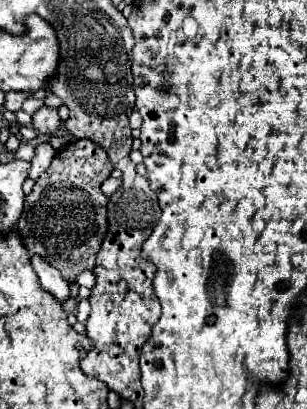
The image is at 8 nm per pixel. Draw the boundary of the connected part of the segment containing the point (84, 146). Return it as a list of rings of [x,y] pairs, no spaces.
[[[74,140],[56,152],[50,168],[36,180],[34,190],[24,198],[24,212],[18,220],[24,246],[60,270],[64,280],[74,282],[84,270],[96,266],[96,252],[108,230],[108,196],[102,194],[102,182],[114,170],[104,148],[92,140]]]

